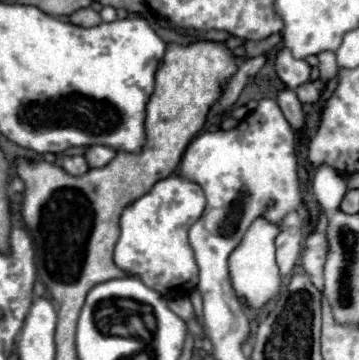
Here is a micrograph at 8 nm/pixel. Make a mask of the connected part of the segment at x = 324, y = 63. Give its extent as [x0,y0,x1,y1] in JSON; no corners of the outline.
[319,50,339,82]

